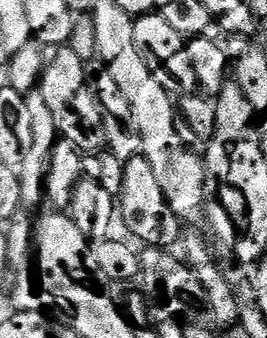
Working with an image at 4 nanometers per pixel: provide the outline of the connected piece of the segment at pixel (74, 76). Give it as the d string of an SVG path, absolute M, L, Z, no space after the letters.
M68 46L50 47L43 52L42 70L38 80L38 95L45 99L45 103L50 114L54 117L56 134L60 139L70 141L81 153L95 153L105 150L104 130L102 129L102 113L100 106L96 104L96 97L92 94L92 88L89 86L90 80L84 72L85 60L74 53L74 49Z

